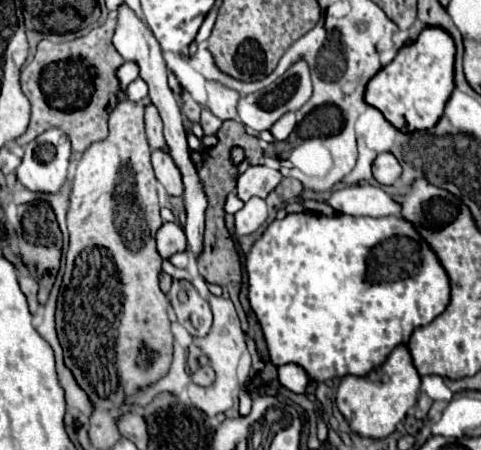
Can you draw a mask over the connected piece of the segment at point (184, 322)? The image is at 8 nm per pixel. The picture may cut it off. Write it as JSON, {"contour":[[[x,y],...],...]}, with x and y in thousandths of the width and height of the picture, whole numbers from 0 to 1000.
{"contour":[[[360,622],[351,644],[351,667],[364,689],[368,716],[405,751],[418,751],[439,729],[439,689],[435,676],[410,653],[397,627],[389,622]]]}

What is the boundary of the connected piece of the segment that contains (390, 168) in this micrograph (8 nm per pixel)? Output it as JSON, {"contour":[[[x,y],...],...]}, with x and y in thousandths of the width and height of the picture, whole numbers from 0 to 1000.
{"contour":[[[809,338],[788,342],[775,360],[775,391],[788,409],[821,409],[821,400],[834,391],[834,364]]]}

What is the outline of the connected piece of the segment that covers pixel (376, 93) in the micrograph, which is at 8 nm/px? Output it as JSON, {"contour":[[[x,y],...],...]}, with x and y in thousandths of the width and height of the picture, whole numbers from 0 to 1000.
{"contour":[[[879,62],[867,93],[830,111],[813,142],[792,151],[763,187],[759,227],[784,240],[800,267],[834,293],[892,289],[921,253],[925,227],[942,204],[942,84],[917,62]]]}

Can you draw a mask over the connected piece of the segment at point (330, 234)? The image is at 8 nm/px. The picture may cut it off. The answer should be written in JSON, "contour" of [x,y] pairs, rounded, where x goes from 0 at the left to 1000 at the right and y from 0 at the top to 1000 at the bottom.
{"contour":[[[617,471],[597,476],[584,489],[568,489],[555,511],[543,520],[543,529],[530,533],[522,547],[514,578],[509,578],[514,622],[518,622],[518,676],[538,711],[538,724],[547,733],[547,751],[555,760],[559,796],[572,813],[588,809],[617,809],[626,813],[638,836],[651,849],[676,849],[692,840],[717,840],[717,836],[759,836],[784,813],[800,804],[800,796],[825,773],[850,760],[850,747],[867,724],[888,724],[909,707],[909,698],[921,698],[933,680],[933,613],[925,609],[925,596],[917,591],[917,578],[909,573],[904,556],[867,520],[867,507],[846,493],[834,480],[792,480],[792,484],[767,484],[767,480],[721,480],[721,476],[696,476],[676,480],[663,471]]]}

